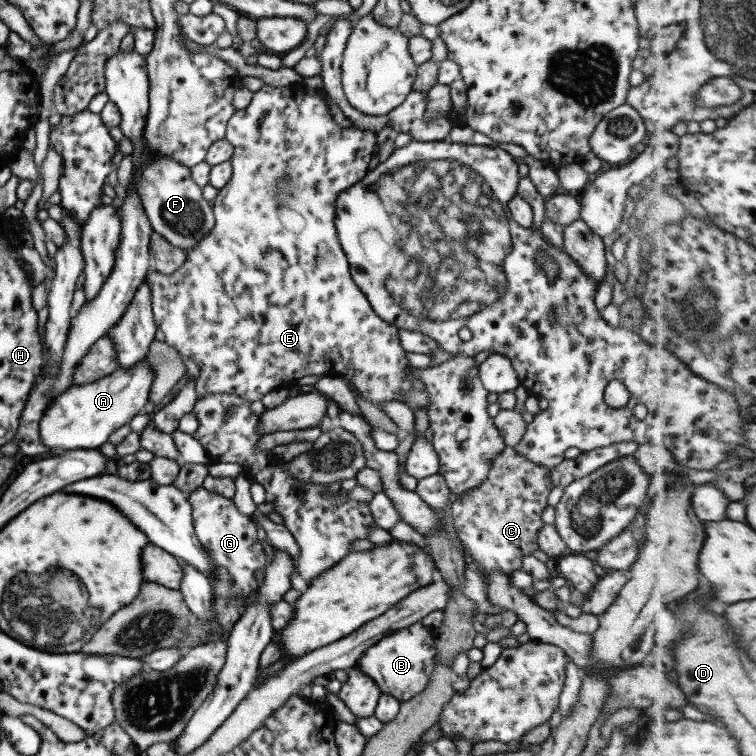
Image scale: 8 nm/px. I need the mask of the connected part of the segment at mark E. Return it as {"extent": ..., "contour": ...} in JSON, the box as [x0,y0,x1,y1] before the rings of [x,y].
{"extent":[144,82,430,410],"contour":[[[300,82],[280,87],[263,83],[251,94],[251,100],[245,108],[235,109],[231,118],[227,120],[224,132],[224,138],[232,146],[232,155],[228,160],[232,173],[213,198],[214,226],[199,240],[198,244],[185,252],[184,262],[172,274],[166,276],[150,269],[148,275],[144,277],[144,282],[149,284],[149,292],[151,292],[152,316],[156,328],[159,328],[165,337],[164,343],[175,348],[181,356],[189,358],[197,365],[199,374],[194,384],[195,396],[227,393],[235,394],[248,401],[261,400],[269,390],[288,386],[302,376],[333,376],[343,379],[346,384],[349,384],[349,388],[353,388],[359,394],[359,398],[373,405],[395,400],[411,406],[411,410],[419,410],[419,408],[427,408],[427,404],[430,404],[429,395],[423,383],[417,377],[411,377],[414,368],[409,366],[404,350],[399,345],[398,329],[381,320],[373,312],[369,301],[351,279],[346,254],[339,245],[334,228],[335,198],[368,171],[367,164],[375,145],[375,133],[363,132],[353,126],[339,126],[333,121],[327,102],[329,99],[323,93],[307,93]]]}

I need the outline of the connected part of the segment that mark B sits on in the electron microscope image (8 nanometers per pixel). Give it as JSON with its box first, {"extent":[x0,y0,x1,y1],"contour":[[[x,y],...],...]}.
{"extent":[355,621,435,704],"contour":[[[417,621],[407,627],[399,628],[387,635],[383,635],[379,641],[371,643],[359,658],[355,665],[363,675],[366,675],[379,688],[382,694],[387,694],[401,704],[409,698],[419,695],[430,682],[431,670],[435,668],[434,631],[423,627],[421,621]]]}

